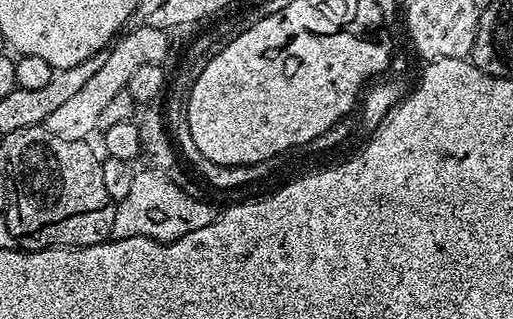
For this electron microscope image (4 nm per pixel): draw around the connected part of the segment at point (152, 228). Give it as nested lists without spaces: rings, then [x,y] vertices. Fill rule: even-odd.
[[[152,168],[138,169],[131,180],[131,189],[127,196],[116,203],[113,212],[113,238],[130,238],[143,236],[156,242],[174,242],[179,236],[187,236],[187,232],[196,232],[199,228],[207,228],[218,216],[209,202],[188,194],[181,186],[176,186],[169,179],[170,175]]]

